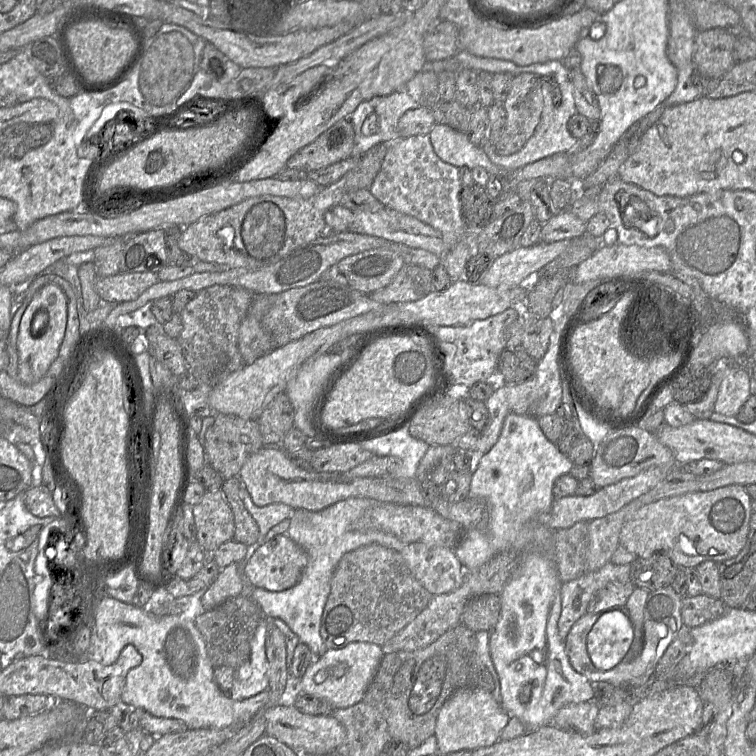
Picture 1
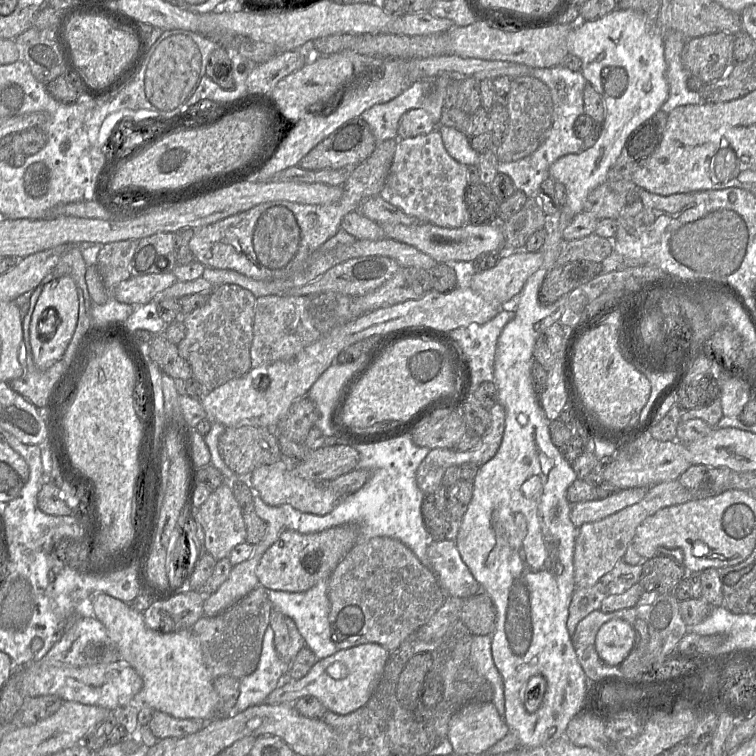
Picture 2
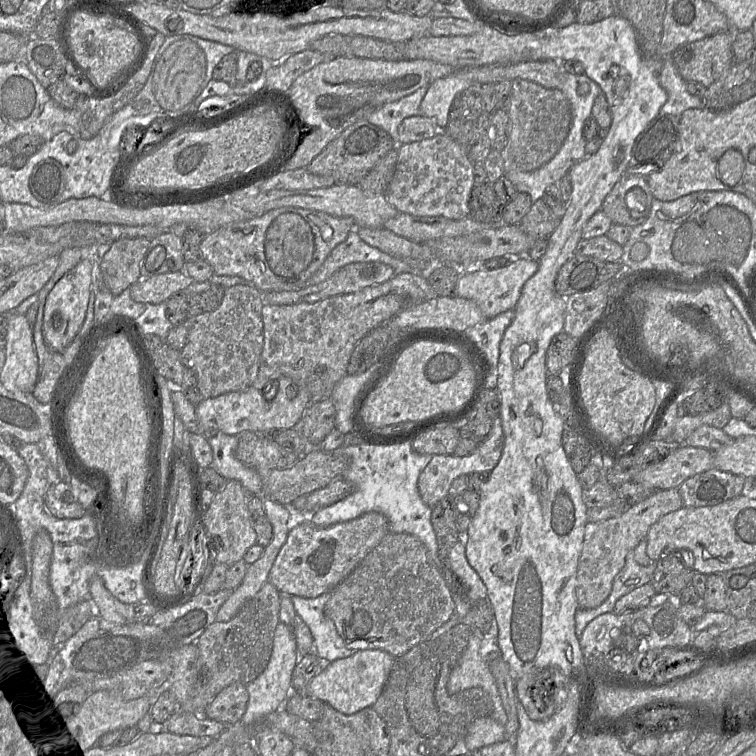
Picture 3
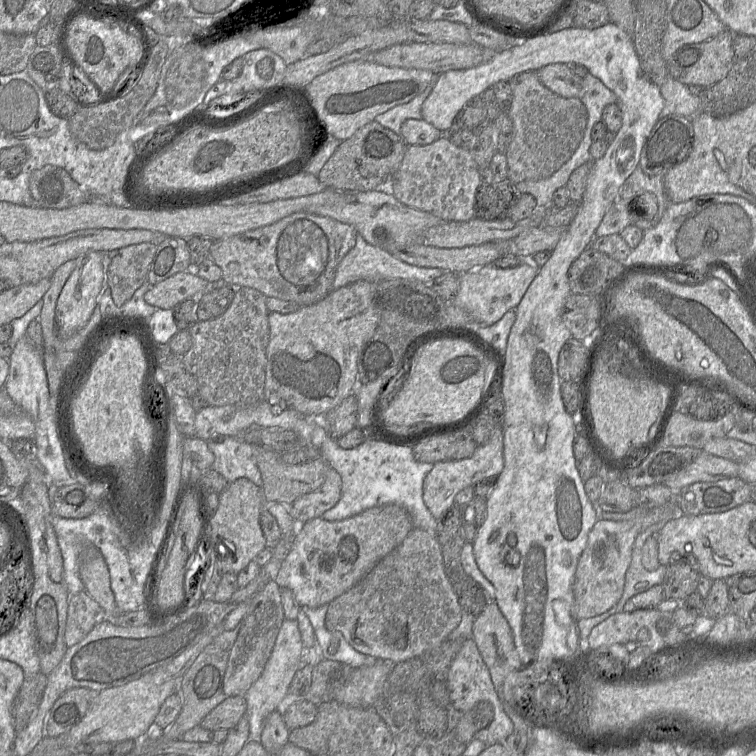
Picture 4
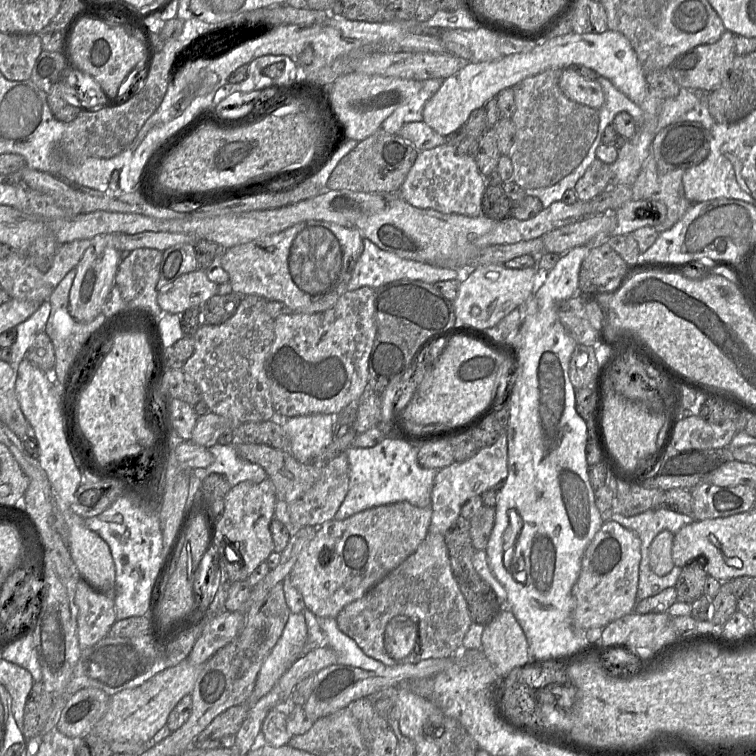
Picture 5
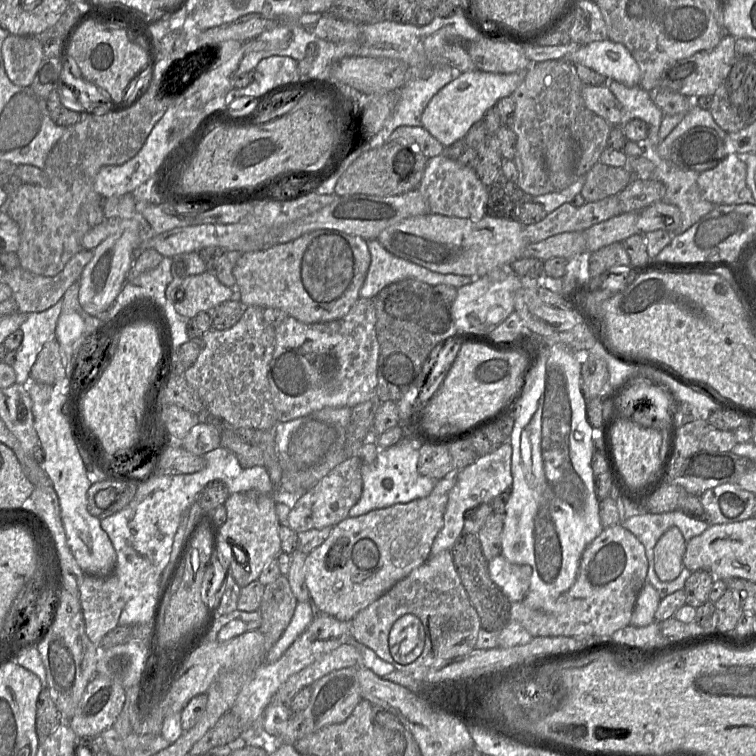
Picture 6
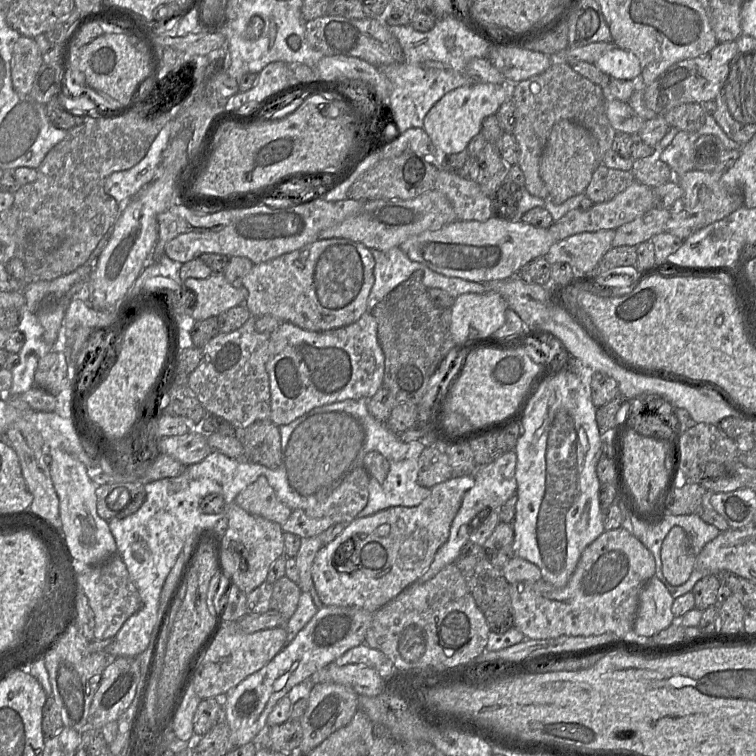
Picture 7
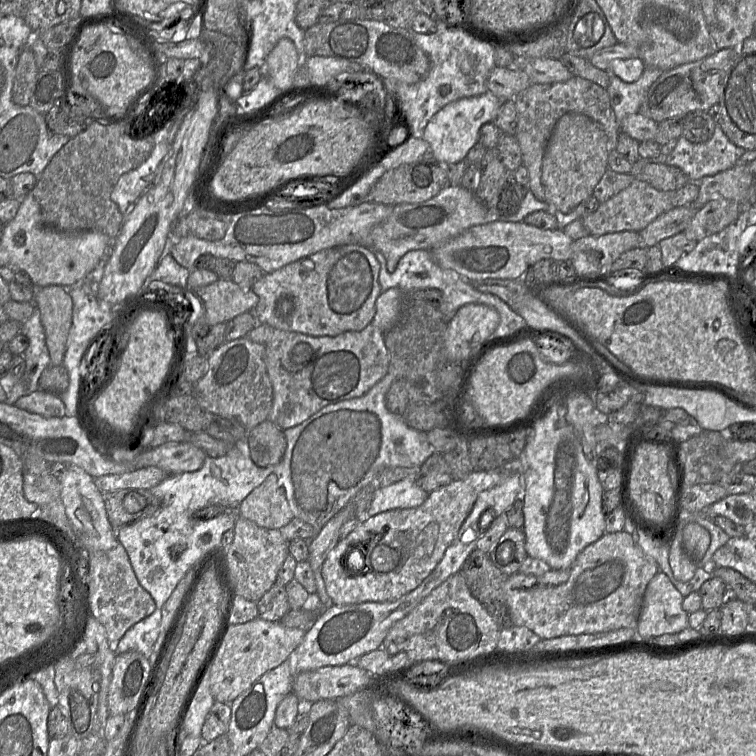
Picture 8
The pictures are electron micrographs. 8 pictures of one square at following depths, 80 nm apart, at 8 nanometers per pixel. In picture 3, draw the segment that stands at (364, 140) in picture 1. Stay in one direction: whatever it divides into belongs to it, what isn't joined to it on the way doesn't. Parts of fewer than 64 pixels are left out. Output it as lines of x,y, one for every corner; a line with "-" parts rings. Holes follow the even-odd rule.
427,86
397,101
377,107
366,120
386,131
397,146
401,144
399,143
399,125
405,118
421,114
420,104
426,92

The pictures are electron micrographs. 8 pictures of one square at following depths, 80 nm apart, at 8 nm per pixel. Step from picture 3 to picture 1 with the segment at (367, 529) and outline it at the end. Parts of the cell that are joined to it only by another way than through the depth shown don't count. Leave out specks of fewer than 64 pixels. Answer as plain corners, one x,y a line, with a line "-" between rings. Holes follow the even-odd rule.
287,533
274,536
261,545
246,562
243,580
248,586
279,592
295,586
307,564
305,551

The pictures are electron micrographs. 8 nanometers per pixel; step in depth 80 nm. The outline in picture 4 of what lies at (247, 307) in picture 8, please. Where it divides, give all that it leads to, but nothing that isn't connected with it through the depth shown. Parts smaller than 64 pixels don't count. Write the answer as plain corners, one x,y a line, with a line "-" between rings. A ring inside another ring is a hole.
190,269
176,273
150,287
144,294
144,300
147,304
154,306
155,308
173,309
187,299
198,298
209,289
210,285
212,285
212,283
200,278
193,269

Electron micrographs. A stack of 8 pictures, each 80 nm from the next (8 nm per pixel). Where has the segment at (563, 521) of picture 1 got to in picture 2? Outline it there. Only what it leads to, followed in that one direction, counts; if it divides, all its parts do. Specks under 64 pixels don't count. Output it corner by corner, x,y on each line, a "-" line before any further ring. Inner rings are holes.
646,488
619,489
605,498
572,503
570,519
575,527
602,520
640,501

